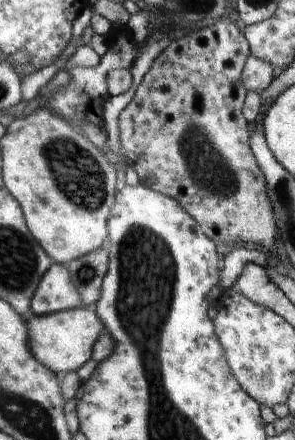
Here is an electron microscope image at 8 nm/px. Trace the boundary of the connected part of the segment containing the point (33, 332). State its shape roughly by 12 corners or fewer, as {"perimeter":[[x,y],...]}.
{"perimeter":[[93,307],[26,320],[30,353],[58,383],[91,359]]}

